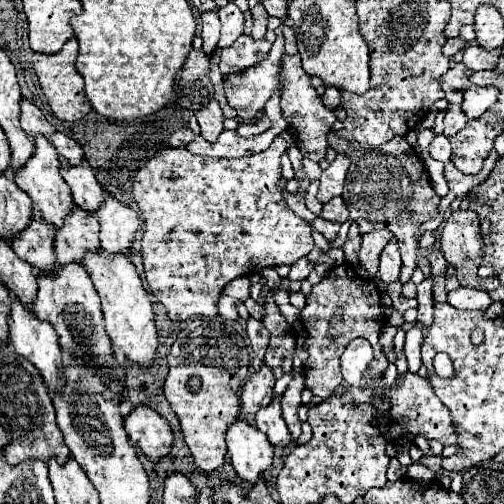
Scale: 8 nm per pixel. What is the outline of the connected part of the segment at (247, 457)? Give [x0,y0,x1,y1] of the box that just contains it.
[227,419,273,483]

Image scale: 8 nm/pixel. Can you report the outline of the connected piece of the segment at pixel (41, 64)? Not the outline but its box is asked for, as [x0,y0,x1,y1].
[33,37,91,121]

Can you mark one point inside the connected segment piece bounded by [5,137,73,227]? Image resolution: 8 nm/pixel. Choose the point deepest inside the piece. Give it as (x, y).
(40, 178)

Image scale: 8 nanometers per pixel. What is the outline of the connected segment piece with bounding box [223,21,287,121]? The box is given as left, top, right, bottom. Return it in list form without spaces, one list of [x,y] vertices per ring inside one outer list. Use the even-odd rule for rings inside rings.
[[[283,21],[275,33],[277,39],[271,47],[269,57],[265,57],[265,61],[253,65],[253,69],[245,69],[241,73],[229,73],[229,77],[223,77],[225,81],[225,95],[227,95],[227,103],[237,111],[237,117],[243,121],[253,121],[257,111],[261,111],[265,107],[265,103],[275,95],[281,93],[281,61],[283,61],[283,27],[287,25],[287,21]]]

